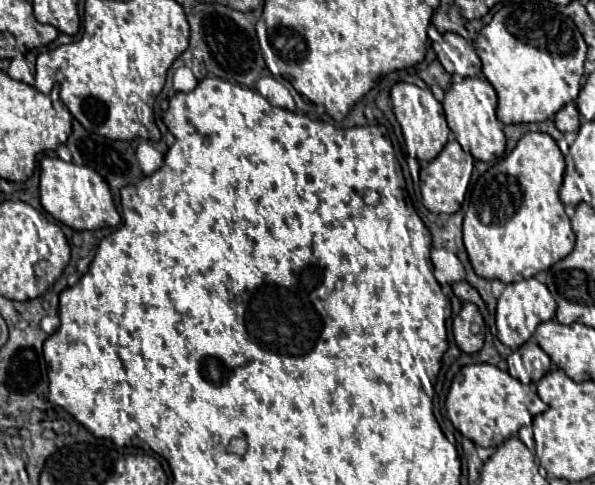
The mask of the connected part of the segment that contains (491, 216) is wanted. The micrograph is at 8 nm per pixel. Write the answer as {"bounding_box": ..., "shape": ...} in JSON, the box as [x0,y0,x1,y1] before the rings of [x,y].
{"bounding_box":[463,131,575,283],"shape":[[[529,131],[517,141],[515,149],[507,157],[503,157],[503,161],[497,161],[489,171],[485,171],[485,177],[481,175],[477,179],[471,191],[467,215],[463,219],[463,239],[469,261],[479,277],[499,279],[503,283],[529,279],[539,271],[547,271],[553,263],[573,251],[575,235],[559,199],[563,171],[565,161],[555,139],[547,133]]]}

